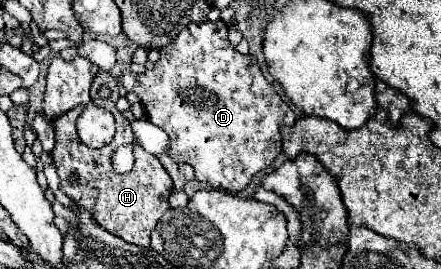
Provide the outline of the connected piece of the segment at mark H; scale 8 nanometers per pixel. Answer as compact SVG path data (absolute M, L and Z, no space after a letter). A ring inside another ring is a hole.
M99 70L93 84L91 84L91 98L95 98L95 104L103 106L105 110L109 110L113 116L115 116L115 122L117 122L117 132L113 136L113 140L95 150L95 148L89 148L87 144L83 144L77 136L77 130L75 130L75 120L79 118L79 114L85 110L85 106L75 106L71 108L69 112L57 116L53 120L53 128L55 128L55 148L53 148L53 164L57 168L57 174L61 178L61 190L73 198L79 206L87 208L99 226L103 226L105 230L109 230L111 234L117 234L121 236L125 242L131 242L131 244L137 244L137 246L149 246L149 234L151 230L157 226L159 218L169 210L169 204L165 200L165 196L171 192L173 188L173 180L171 176L167 174L167 170L163 168L163 164L143 152L143 148L139 144L133 146L133 154L135 154L135 166L131 172L125 172L125 174L119 174L115 172L113 164L111 164L111 156L115 154L115 150L123 144L133 144L135 142L135 134L131 130L131 122L115 108L115 100L99 100L97 96L97 90L101 84L109 84L111 88L111 98L119 98L119 82L115 76L111 76L109 72L105 70ZM71 174L79 174L79 184L71 184L69 176Z

